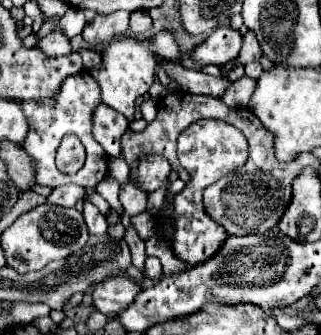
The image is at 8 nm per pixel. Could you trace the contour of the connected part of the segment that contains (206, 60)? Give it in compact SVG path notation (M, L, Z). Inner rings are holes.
M218 27L202 45L192 53L200 65L226 65L238 57L242 49L242 35L232 27Z

